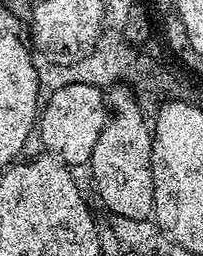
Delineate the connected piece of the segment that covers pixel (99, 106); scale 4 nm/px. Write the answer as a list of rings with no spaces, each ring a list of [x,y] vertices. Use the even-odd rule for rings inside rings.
[[[94,85],[62,86],[43,101],[42,111],[38,116],[38,140],[45,144],[47,151],[69,166],[87,165],[92,158],[92,151],[108,121],[110,109],[106,96]]]

